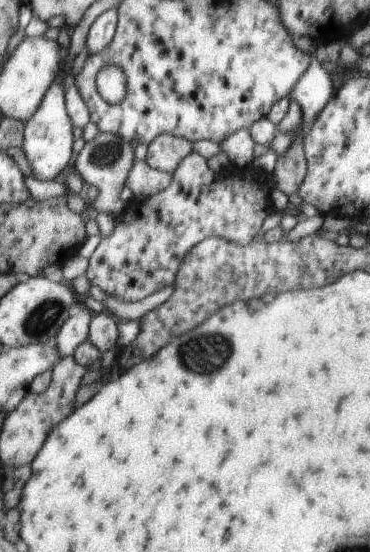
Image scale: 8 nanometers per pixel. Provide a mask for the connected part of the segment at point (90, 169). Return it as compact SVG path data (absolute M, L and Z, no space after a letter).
M100 132L95 139L85 142L85 146L75 162L74 171L80 173L83 181L97 187L99 191L97 202L92 206L97 209L98 213L105 212L117 216L129 205L129 201L121 200L119 195L121 195L127 176L134 166L133 154L134 147L131 143L111 132Z

